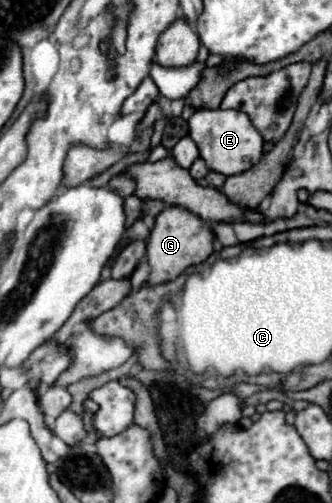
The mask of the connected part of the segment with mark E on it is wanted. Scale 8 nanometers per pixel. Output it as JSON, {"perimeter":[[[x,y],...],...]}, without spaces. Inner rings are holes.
{"perimeter":[[[196,110],[190,120],[190,138],[196,142],[200,158],[206,162],[208,170],[220,172],[224,176],[236,176],[252,168],[262,158],[264,140],[258,130],[248,122],[246,114],[238,110]]]}

